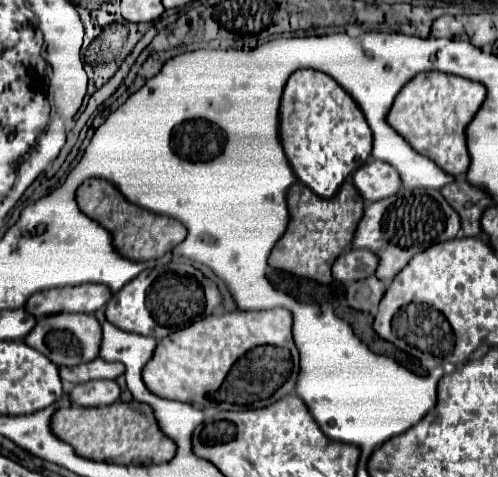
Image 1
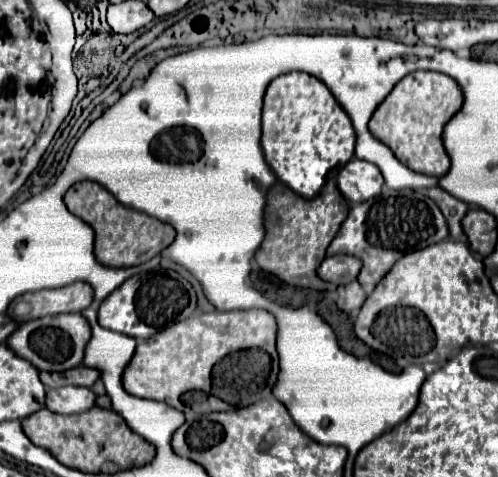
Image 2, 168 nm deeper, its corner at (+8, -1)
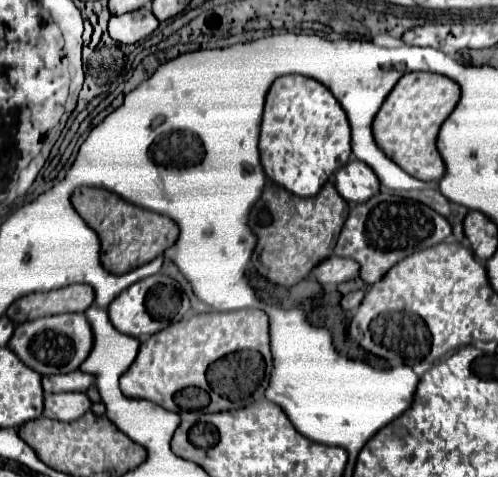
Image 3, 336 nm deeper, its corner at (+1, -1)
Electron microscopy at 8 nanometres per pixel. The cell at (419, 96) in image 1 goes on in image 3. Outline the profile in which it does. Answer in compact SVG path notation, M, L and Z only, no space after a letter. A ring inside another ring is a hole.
M411 72L405 74L391 94L385 98L383 106L373 120L373 136L377 146L391 158L399 168L419 180L441 180L445 174L445 164L437 152L435 140L441 124L453 112L459 102L459 86L441 74L431 72Z

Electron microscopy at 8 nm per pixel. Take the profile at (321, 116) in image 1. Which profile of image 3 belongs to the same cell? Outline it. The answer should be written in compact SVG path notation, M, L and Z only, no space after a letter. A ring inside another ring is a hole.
M307 76L277 78L265 98L259 136L261 166L267 178L291 194L309 198L333 176L351 156L351 130L347 116L335 96L317 80Z

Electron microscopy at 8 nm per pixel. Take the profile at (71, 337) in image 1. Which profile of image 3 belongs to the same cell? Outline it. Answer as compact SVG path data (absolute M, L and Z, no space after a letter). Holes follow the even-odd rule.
M57 314L19 324L7 346L19 356L19 360L23 360L23 364L39 372L41 376L67 374L77 370L89 356L93 346L93 332L85 314Z

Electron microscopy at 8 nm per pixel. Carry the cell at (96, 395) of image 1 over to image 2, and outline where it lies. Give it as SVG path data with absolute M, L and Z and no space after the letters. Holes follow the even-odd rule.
M48 388L46 408L56 414L80 414L96 404L96 394L92 388Z

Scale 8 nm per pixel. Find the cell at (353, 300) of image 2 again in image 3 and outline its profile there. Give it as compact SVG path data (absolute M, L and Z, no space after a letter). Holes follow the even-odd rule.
M357 290L357 292L349 292L349 294L345 294L345 296L341 298L341 306L343 306L343 310L353 310L353 308L357 308L357 306L361 304L363 296L365 296L363 290Z

